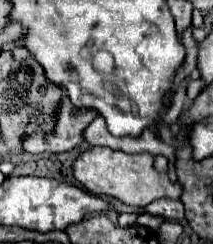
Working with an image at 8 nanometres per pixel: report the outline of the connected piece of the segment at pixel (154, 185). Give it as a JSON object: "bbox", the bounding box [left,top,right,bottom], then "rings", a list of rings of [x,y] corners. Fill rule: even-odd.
{"bbox":[73,147,183,207],"rings":[[[91,147],[79,155],[79,159],[73,165],[73,173],[87,191],[95,195],[111,195],[133,207],[145,207],[163,197],[179,199],[183,193],[183,187],[179,185],[179,181],[173,183],[167,177],[167,173],[159,173],[155,169],[153,155],[149,153],[129,155],[123,151],[113,151],[109,147]]]}

